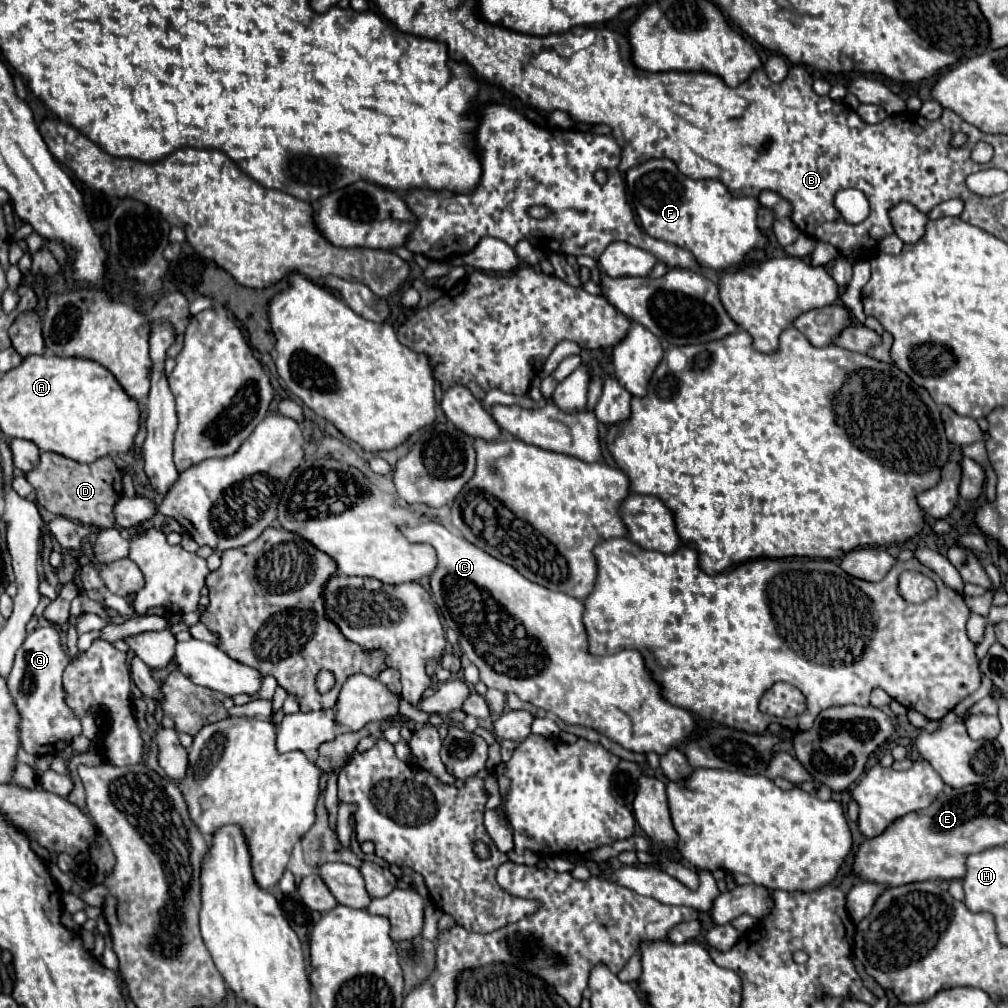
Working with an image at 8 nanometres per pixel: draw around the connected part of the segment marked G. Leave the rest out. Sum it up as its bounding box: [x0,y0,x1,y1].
[8,625,82,755]

